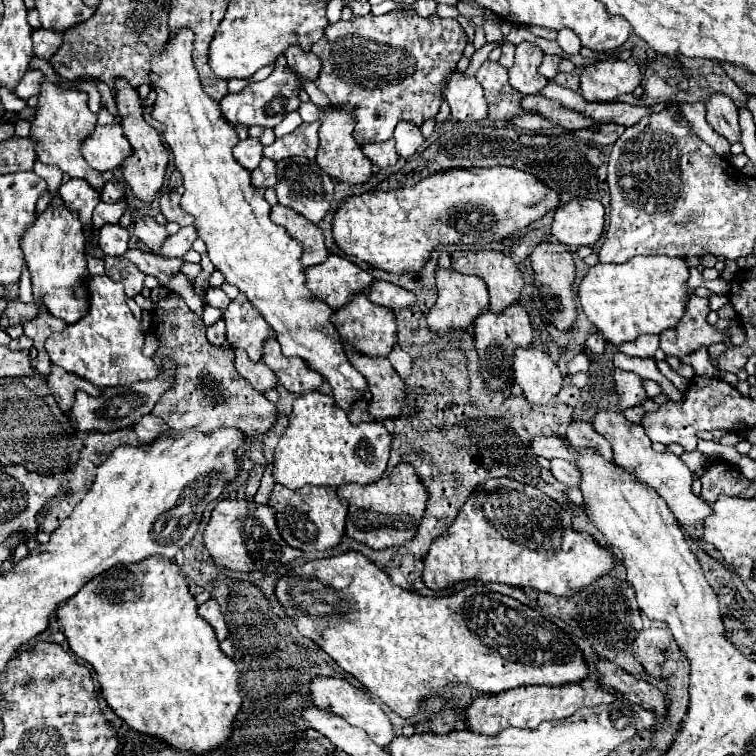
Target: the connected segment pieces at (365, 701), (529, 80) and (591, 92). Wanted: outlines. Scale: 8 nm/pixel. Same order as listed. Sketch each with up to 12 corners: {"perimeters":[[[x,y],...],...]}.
{"perimeters":[[[317,677],[319,709],[363,729],[379,747],[397,737],[385,711],[345,679]],[[521,43],[509,83],[523,95],[537,95],[547,79],[539,77],[543,51]],[[597,61],[581,73],[587,101],[611,101],[641,85],[633,61]]]}

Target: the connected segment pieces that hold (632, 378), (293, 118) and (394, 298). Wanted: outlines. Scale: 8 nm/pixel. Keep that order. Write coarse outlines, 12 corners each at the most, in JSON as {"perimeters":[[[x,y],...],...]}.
{"perimeters":[[[615,369],[621,411],[647,397],[639,375]],[[289,113],[275,127],[277,138],[291,133],[301,123],[299,113]],[[375,281],[367,297],[391,311],[411,309],[415,295]]]}

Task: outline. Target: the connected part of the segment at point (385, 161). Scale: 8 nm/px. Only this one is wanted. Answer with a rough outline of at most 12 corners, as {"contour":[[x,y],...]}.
{"contour":[[395,141],[363,145],[363,153],[379,167],[395,165]]}

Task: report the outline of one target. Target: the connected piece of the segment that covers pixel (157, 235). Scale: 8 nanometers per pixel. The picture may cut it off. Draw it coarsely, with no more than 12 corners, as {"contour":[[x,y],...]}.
{"contour":[[151,217],[135,219],[135,235],[161,255],[161,245],[169,237],[165,225]]}

